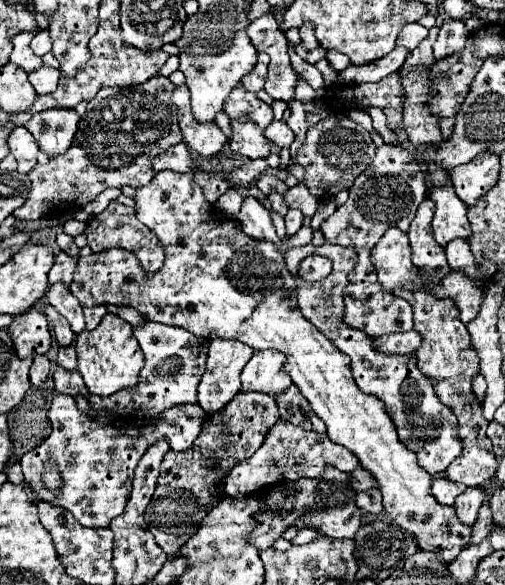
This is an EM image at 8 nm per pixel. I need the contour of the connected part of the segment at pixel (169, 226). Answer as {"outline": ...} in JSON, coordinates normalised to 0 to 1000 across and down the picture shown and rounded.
{"outline":[[[321,291],[305,301],[305,308],[273,321],[265,332],[269,342],[269,369],[273,373],[305,373],[317,376],[317,400],[345,400],[321,403],[321,424],[329,434],[325,455],[313,465],[293,468],[273,441],[250,427],[210,427],[198,434],[178,434],[154,444],[154,458],[147,465],[147,482],[139,499],[162,516],[166,523],[198,523],[198,520],[230,520],[230,523],[257,523],[281,540],[301,550],[321,550],[337,557],[360,557],[388,574],[424,581],[424,578],[455,578],[491,588],[503,598],[550,598],[566,609],[562,636],[574,639],[578,653],[614,687],[618,701],[630,715],[646,725],[646,742],[657,756],[689,766],[701,773],[721,803],[729,803],[752,841],[756,862],[764,879],[804,909],[812,909],[836,940],[859,944],[871,957],[895,961],[915,930],[931,923],[935,899],[923,899],[907,889],[899,865],[879,865],[859,855],[851,841],[851,810],[828,793],[824,776],[788,756],[788,742],[780,721],[756,694],[756,684],[717,670],[693,632],[693,612],[677,605],[638,568],[630,568],[606,544],[598,544],[590,520],[586,520],[586,482],[562,451],[558,431],[535,414],[511,414],[479,397],[471,376],[455,376],[432,368],[424,354],[404,342],[396,318],[380,308],[376,297],[352,297],[341,291]]]}

